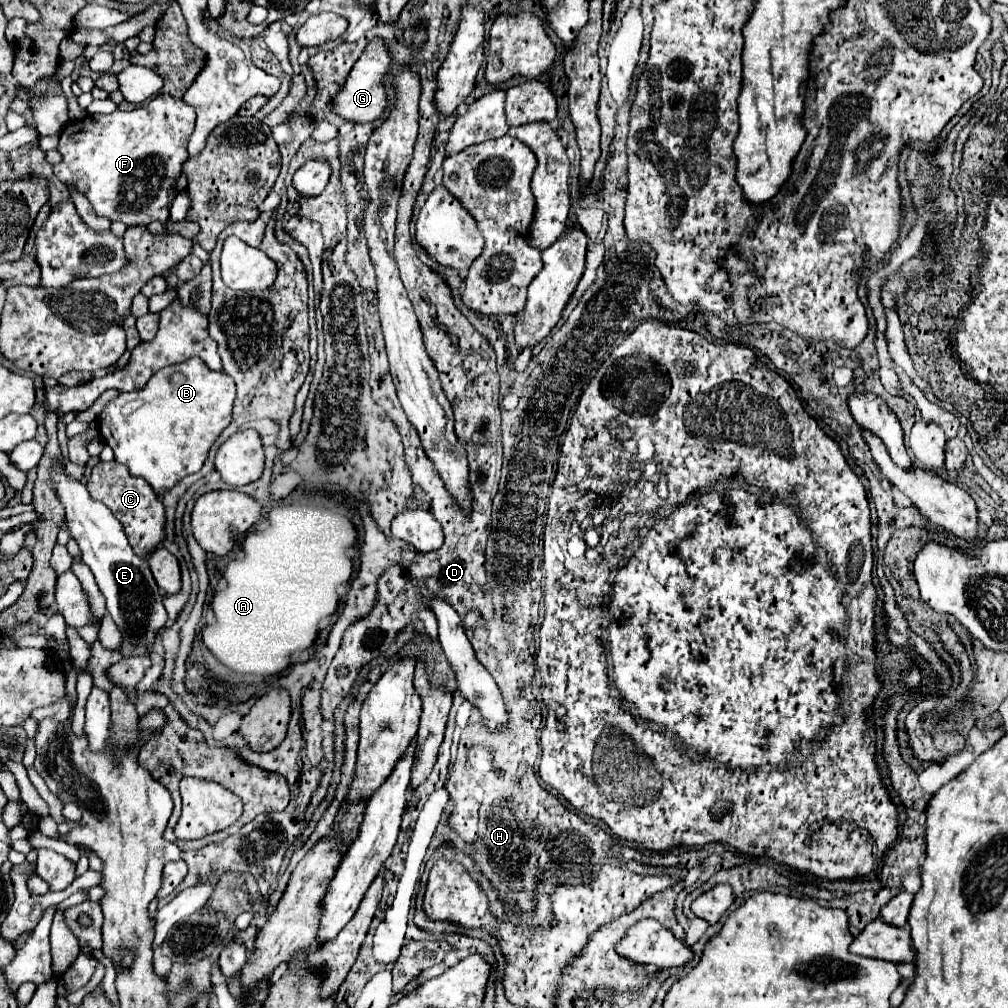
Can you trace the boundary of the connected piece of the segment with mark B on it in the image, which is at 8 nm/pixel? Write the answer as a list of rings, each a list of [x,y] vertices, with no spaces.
[[[191,358],[151,376],[145,388],[119,394],[97,418],[101,438],[113,448],[115,460],[127,464],[133,476],[145,478],[155,492],[175,486],[187,474],[199,472],[211,444],[231,422],[235,382]]]

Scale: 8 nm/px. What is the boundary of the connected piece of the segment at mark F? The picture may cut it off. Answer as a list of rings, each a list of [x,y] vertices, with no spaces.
[[[159,94],[131,112],[115,110],[107,116],[87,116],[81,122],[69,122],[61,132],[59,152],[63,154],[63,162],[55,166],[55,176],[63,184],[75,182],[79,192],[93,204],[93,210],[109,220],[121,220],[127,226],[147,226],[153,220],[169,220],[169,204],[175,198],[175,182],[181,166],[189,158],[187,142],[193,128],[195,110],[167,94]]]

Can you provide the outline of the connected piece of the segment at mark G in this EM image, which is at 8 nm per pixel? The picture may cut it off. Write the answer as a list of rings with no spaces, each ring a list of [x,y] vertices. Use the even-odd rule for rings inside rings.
[[[373,40],[365,52],[361,54],[361,58],[357,60],[357,64],[353,66],[353,70],[349,72],[343,88],[335,94],[335,98],[331,100],[331,112],[337,114],[343,120],[349,122],[373,122],[377,120],[383,110],[387,108],[387,98],[383,94],[383,76],[389,72],[389,52],[387,46],[383,44],[383,40]]]

